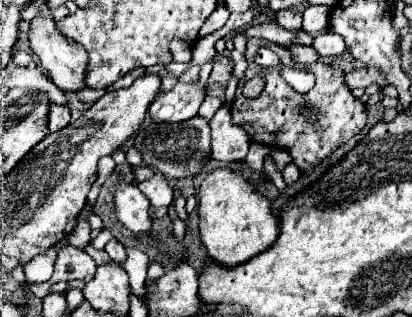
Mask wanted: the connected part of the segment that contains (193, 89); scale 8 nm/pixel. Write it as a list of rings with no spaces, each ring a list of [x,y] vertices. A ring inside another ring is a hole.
[[[210,62],[200,67],[200,78],[196,84],[178,82],[170,92],[160,94],[148,108],[154,122],[182,122],[198,114],[198,108],[207,95],[212,71]]]

